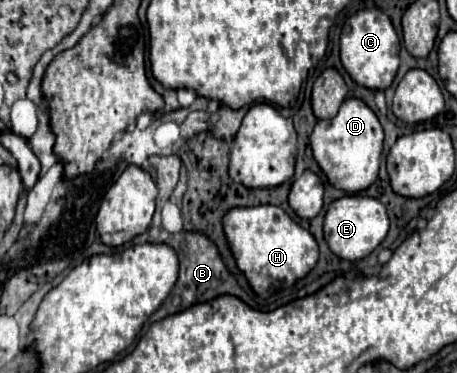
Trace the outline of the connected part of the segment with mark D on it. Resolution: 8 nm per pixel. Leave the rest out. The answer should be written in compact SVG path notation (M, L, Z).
M348 98L342 102L338 114L332 120L318 120L310 134L310 146L318 166L334 188L346 192L360 192L374 184L382 160L382 142L382 124L360 98Z

